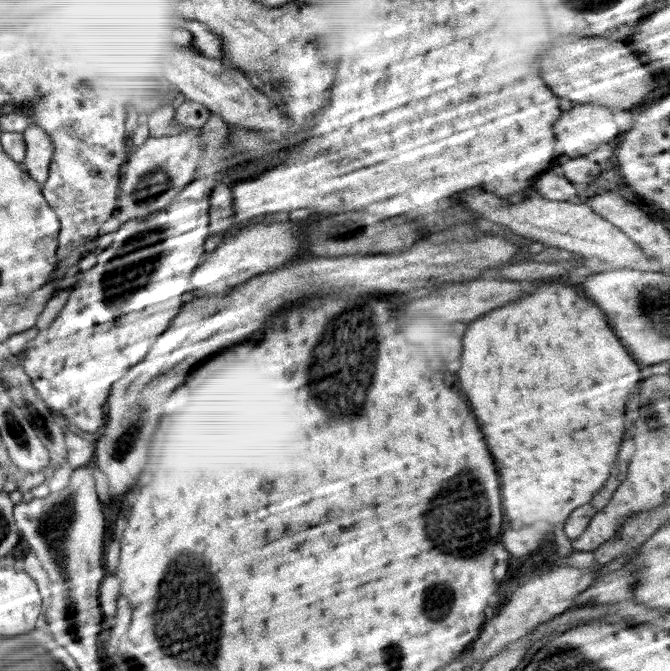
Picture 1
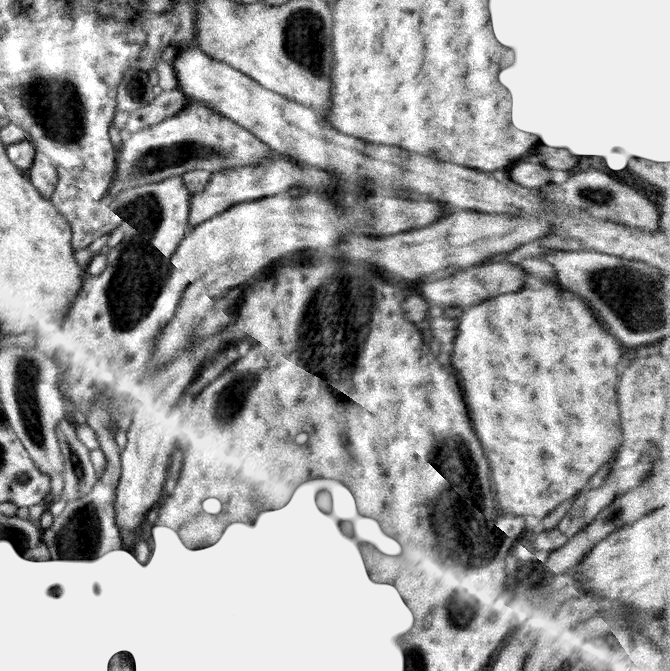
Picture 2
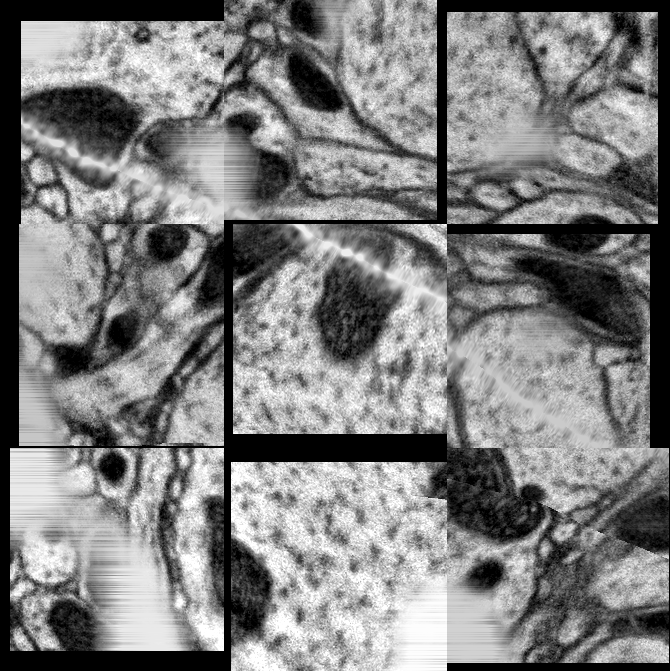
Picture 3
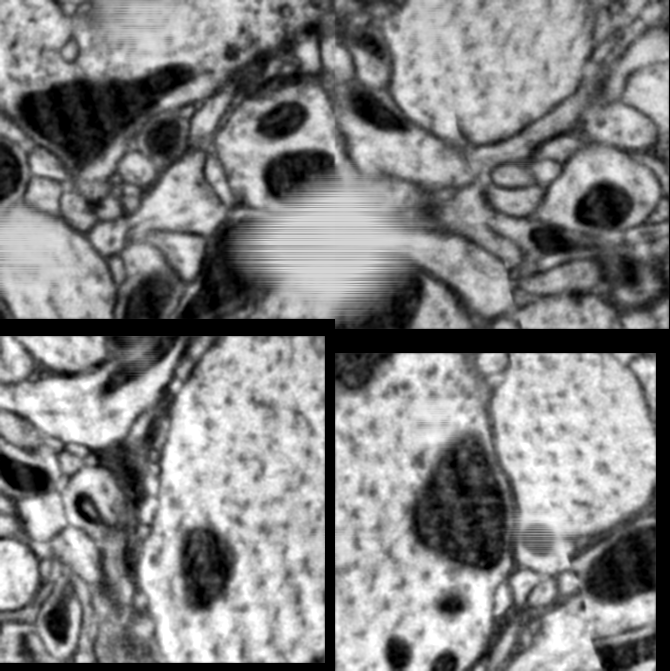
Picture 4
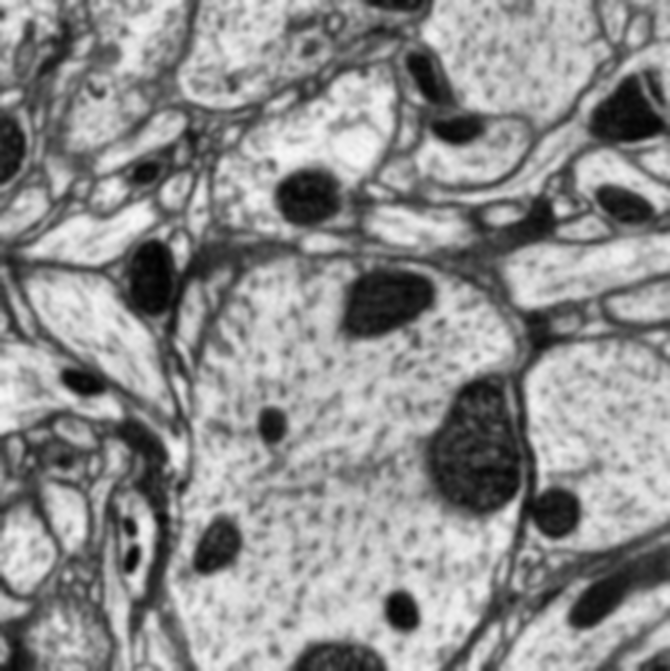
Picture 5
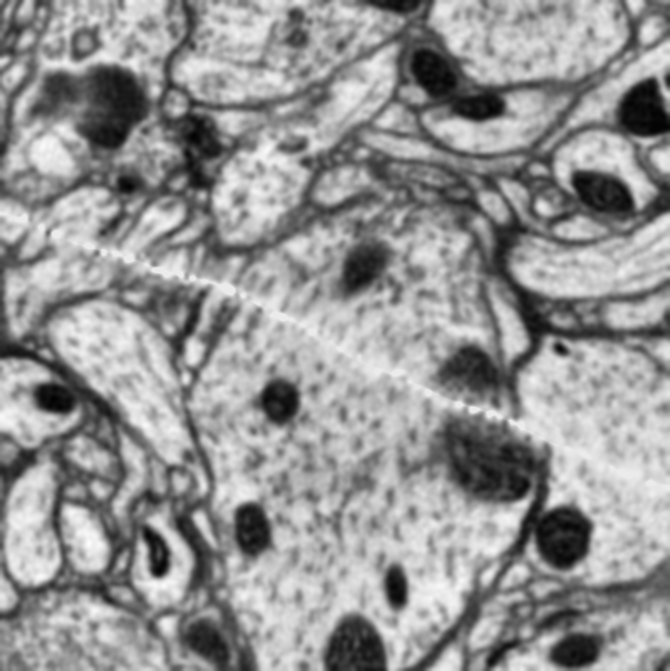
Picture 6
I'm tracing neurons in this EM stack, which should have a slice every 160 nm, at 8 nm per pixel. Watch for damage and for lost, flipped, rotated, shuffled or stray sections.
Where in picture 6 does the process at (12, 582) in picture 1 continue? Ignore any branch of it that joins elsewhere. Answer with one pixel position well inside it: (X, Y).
(31, 556)

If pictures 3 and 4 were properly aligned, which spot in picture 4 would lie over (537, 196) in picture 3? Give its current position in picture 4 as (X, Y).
(560, 170)

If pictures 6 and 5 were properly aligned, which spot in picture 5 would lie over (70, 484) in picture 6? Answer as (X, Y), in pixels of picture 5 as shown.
(77, 471)

